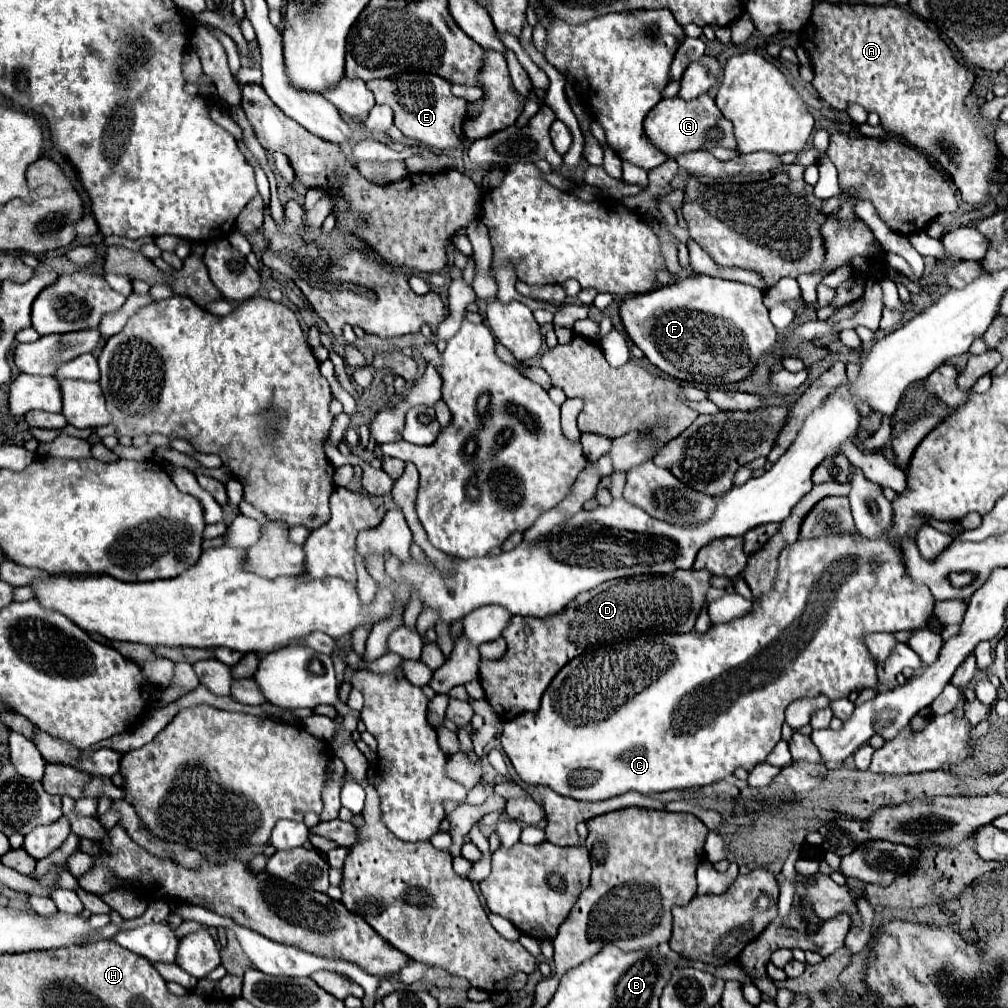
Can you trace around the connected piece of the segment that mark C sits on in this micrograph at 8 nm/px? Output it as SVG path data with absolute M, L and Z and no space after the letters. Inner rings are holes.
M827 535L817 539L799 539L797 543L785 547L779 555L779 571L769 595L763 595L757 603L753 613L733 619L725 625L713 625L707 633L683 633L683 635L657 635L651 639L635 639L625 645L617 645L615 651L605 647L585 651L583 655L571 659L551 681L541 697L541 707L535 713L521 713L515 719L503 723L501 731L501 745L511 759L515 771L527 785L545 785L557 791L559 795L581 799L581 801L603 801L627 791L637 791L643 795L661 793L671 789L691 789L691 787L705 787L715 781L729 777L735 769L743 767L751 771L757 763L763 763L767 755L773 751L777 741L781 739L781 725L783 713L789 703L803 699L803 697L817 697L827 695L829 699L843 699L849 697L853 689L865 689L877 685L877 663L869 655L867 647L863 645L865 633L875 631L911 631L921 629L933 617L935 599L929 595L927 587L913 583L905 575L905 567L901 567L901 559L897 559L897 547L885 539L865 539L853 535ZM869 559L881 559L881 567L877 567L877 575L873 575L873 567L869 567Z

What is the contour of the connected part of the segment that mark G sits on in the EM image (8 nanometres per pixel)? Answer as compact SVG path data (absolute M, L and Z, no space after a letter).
M699 95L693 101L683 101L679 97L673 99L661 99L653 111L645 117L643 123L645 137L651 145L655 145L659 151L665 151L669 159L675 159L687 151L711 151L713 147L727 147L735 149L737 141L733 139L733 125L721 115L715 101L709 95Z

